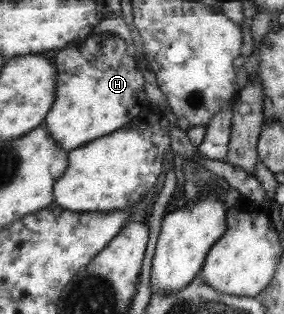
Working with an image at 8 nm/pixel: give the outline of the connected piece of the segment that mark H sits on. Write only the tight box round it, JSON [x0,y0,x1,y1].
[42,33,146,153]

